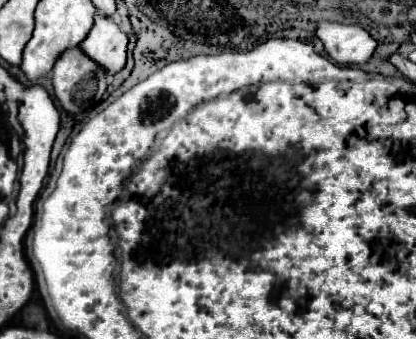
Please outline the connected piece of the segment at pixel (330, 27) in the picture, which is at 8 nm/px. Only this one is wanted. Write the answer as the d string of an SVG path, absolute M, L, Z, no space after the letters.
M319 21L315 33L323 41L327 55L339 65L361 65L377 47L377 41L359 25Z

